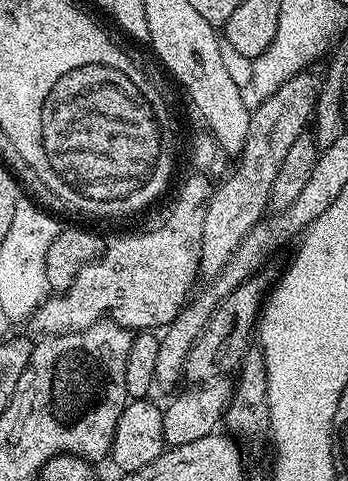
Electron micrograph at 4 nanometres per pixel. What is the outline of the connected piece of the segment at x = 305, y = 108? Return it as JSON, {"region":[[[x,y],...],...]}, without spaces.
{"region":[[[311,70],[298,72],[296,76],[289,78],[289,82],[285,82],[277,90],[273,90],[273,94],[262,97],[258,101],[259,105],[254,105],[251,108],[249,134],[245,134],[241,153],[243,165],[220,188],[218,185],[211,192],[205,210],[205,234],[201,234],[201,254],[199,255],[199,270],[204,277],[213,278],[216,276],[225,266],[225,262],[229,262],[229,258],[237,250],[237,246],[241,246],[245,234],[268,215],[269,201],[273,182],[277,178],[277,170],[281,166],[281,162],[285,162],[285,153],[289,151],[289,146],[293,146],[293,142],[297,142],[297,138],[308,131],[315,115],[315,103],[321,80],[318,75],[315,77],[313,73],[314,71]]]}

